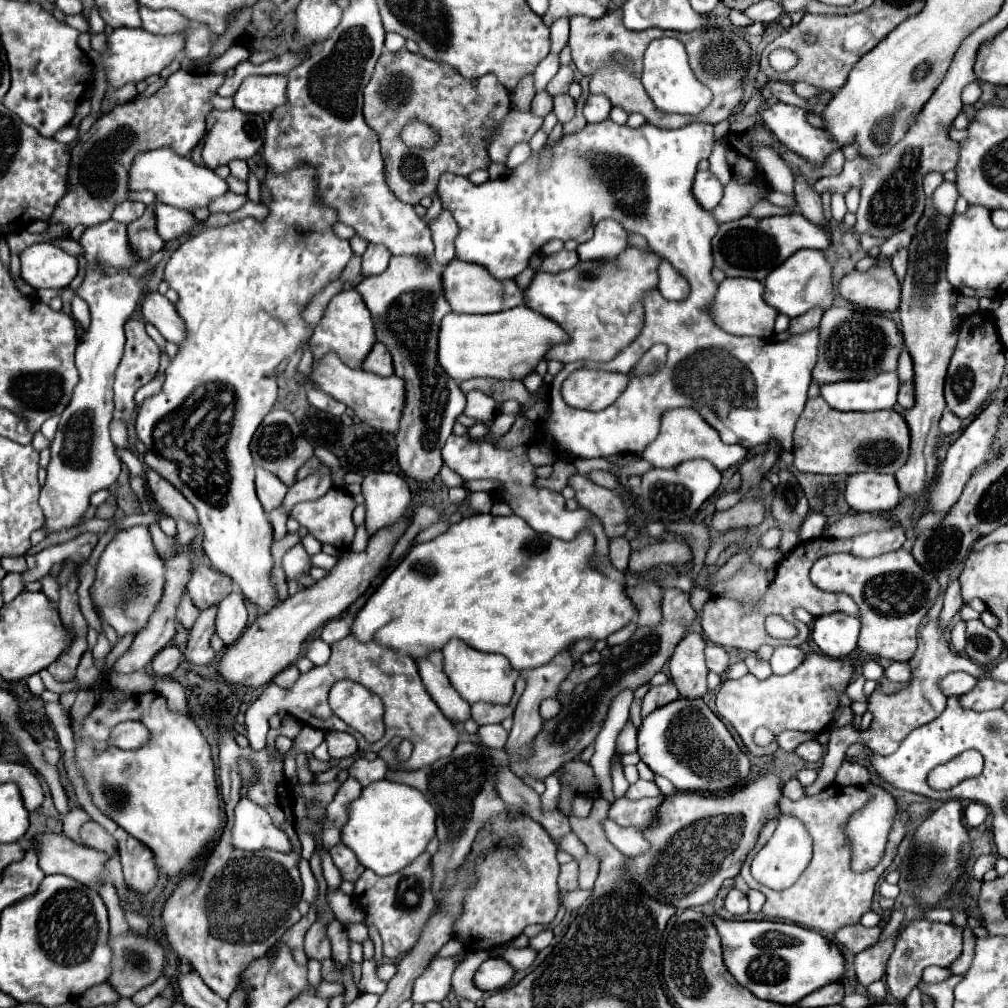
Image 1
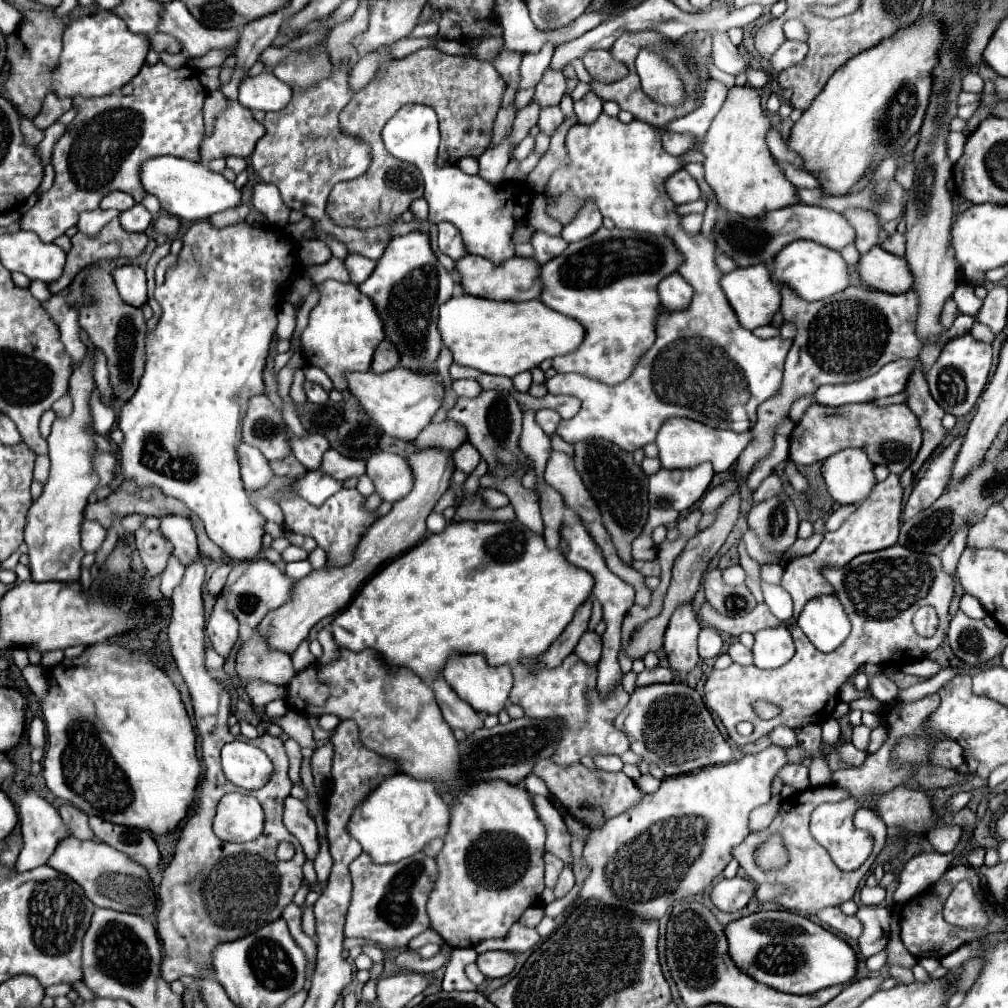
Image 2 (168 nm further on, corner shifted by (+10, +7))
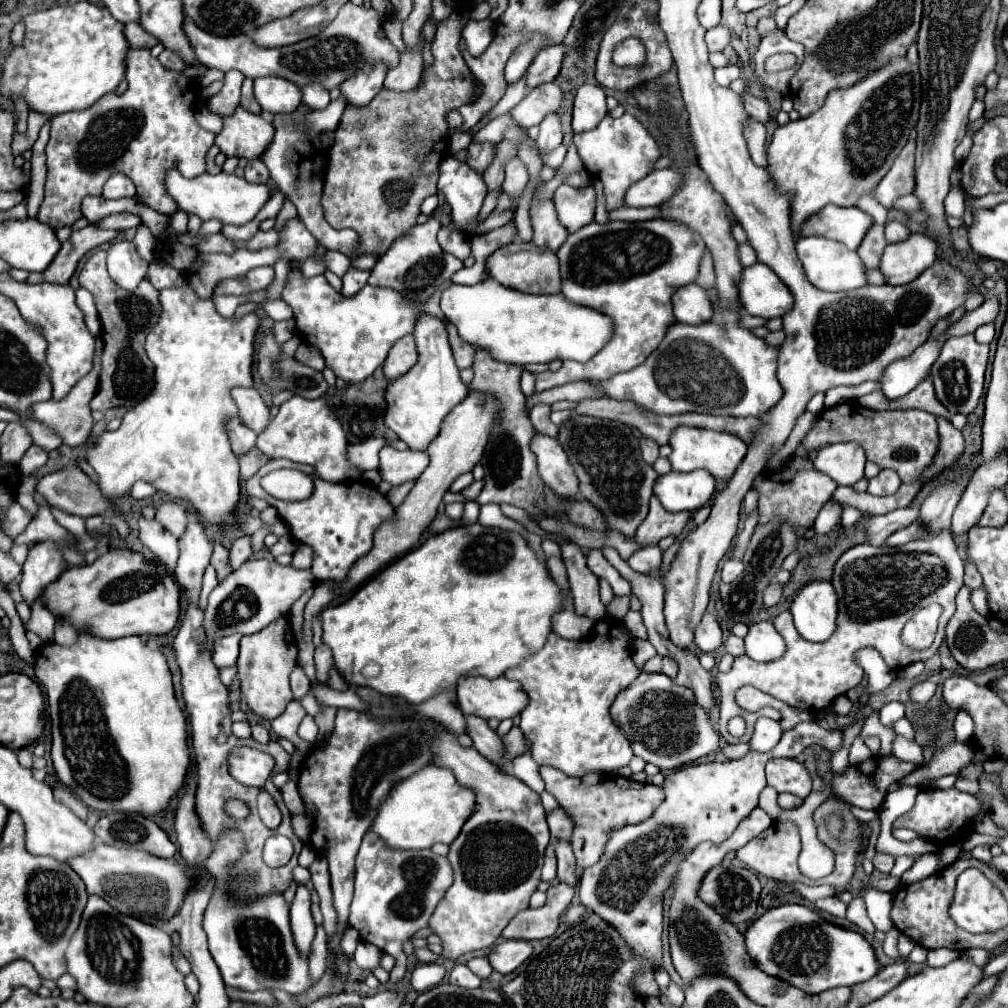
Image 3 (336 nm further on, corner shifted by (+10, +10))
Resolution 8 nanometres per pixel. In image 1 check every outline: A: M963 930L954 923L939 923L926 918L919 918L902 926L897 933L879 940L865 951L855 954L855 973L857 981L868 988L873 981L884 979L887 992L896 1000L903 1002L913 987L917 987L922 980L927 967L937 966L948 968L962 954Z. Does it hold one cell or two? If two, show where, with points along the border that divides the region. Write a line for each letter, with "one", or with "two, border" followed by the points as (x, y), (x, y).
A: two, border (899, 932), (894, 948), (886, 962), (884, 978)

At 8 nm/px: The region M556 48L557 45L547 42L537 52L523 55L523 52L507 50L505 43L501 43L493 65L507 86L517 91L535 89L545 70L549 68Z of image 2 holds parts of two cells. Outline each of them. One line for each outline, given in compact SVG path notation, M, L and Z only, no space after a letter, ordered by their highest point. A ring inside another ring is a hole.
M547 42L537 52L523 55L519 72L519 89L535 89L545 70L549 68L556 48L557 45Z
M501 43L493 61L494 68L504 80L504 83L517 91L519 89L519 72L522 59L523 52L507 50L505 43Z

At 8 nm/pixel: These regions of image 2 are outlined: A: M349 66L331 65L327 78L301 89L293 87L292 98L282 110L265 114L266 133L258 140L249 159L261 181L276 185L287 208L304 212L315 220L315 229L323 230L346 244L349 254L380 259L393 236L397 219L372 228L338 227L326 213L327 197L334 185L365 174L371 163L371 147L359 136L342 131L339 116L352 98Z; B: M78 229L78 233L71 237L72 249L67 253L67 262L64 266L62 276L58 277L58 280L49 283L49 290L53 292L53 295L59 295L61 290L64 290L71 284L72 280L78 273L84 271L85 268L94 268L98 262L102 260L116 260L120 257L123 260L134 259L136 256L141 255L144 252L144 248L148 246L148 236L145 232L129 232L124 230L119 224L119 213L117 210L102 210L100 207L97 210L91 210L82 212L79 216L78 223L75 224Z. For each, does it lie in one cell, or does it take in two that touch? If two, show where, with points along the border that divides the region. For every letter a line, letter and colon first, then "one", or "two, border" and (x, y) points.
A: one
B: two, border (118, 217), (110, 220), (95, 236), (78, 232)

